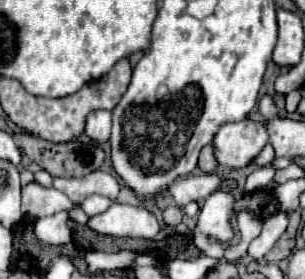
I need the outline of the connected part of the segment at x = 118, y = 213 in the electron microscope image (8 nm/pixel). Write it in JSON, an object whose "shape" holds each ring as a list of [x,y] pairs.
{"shape":[[[113,203],[107,211],[89,217],[87,227],[109,237],[141,237],[153,239],[159,233],[159,223],[145,207]]]}

